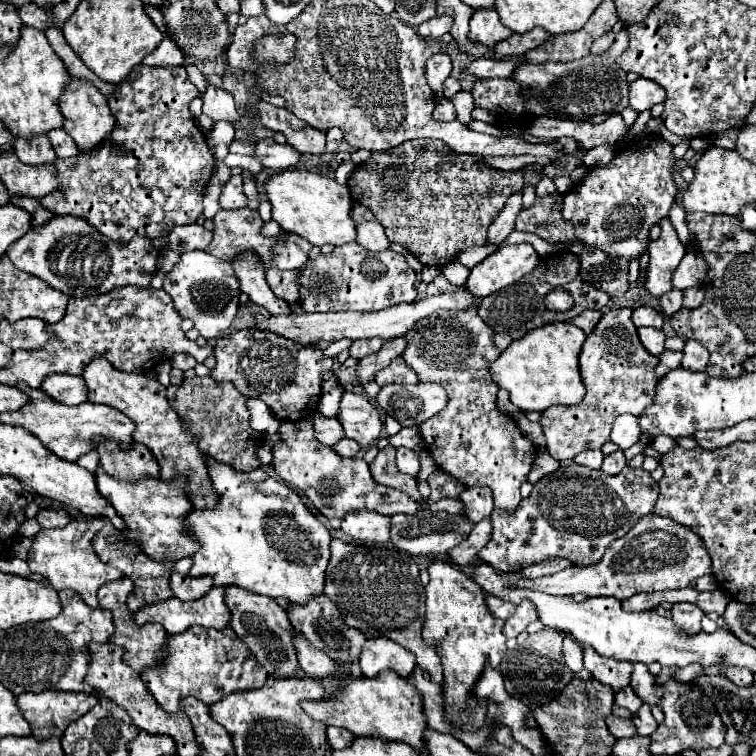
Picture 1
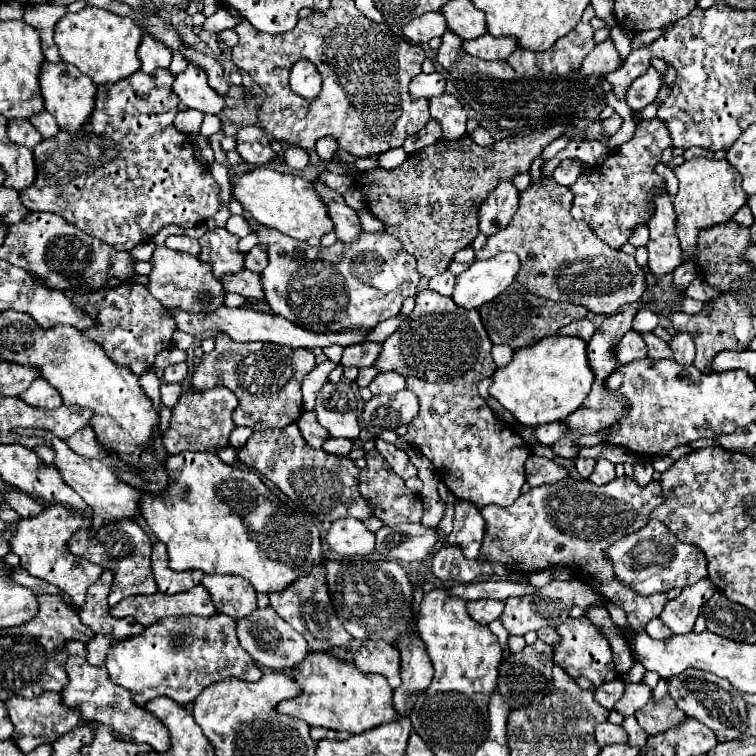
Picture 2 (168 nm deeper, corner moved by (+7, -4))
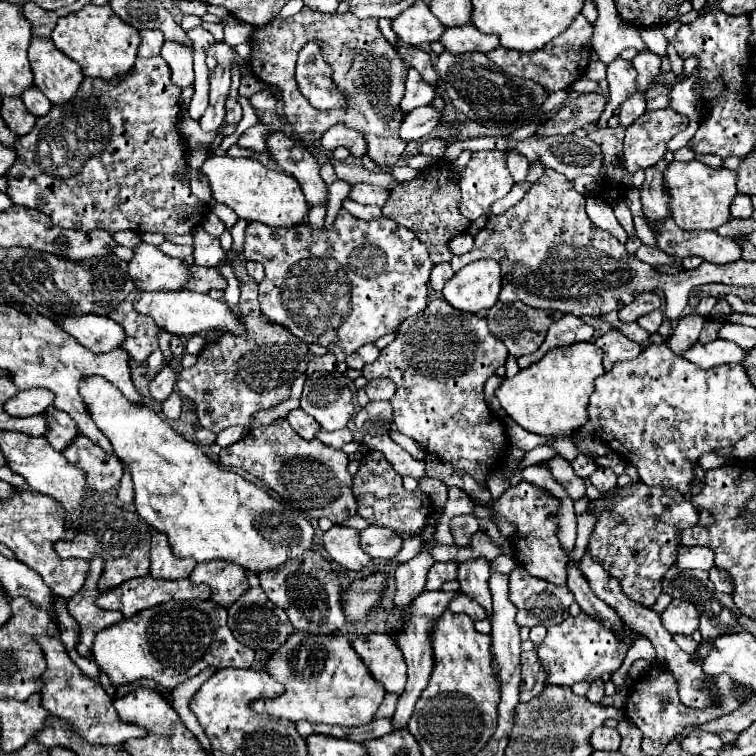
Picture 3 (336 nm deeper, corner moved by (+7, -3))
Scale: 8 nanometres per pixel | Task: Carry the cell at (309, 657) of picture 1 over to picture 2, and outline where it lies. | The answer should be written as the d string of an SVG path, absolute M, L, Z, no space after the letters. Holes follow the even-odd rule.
M272 606L254 610L248 618L238 622L238 640L240 646L256 660L256 664L272 670L294 670L306 656L310 654L308 644L304 642L304 636L300 636L292 626L288 626L276 612L272 612Z

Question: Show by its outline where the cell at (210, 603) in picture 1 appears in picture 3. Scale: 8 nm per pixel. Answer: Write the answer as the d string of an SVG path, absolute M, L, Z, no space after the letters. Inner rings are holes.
M152 575L124 581L112 591L100 591L96 605L102 609L116 609L124 617L132 617L138 611L156 607L170 599L194 599L188 579L152 579Z

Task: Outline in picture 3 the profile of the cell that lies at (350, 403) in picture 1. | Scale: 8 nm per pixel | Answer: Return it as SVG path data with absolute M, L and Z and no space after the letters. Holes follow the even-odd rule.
M314 371L304 383L300 407L312 415L324 431L344 429L354 413L352 391L342 373Z

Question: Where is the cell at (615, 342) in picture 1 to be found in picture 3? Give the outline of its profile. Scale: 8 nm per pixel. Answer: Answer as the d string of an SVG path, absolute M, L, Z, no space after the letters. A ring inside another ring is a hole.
M644 291L644 295L636 295L636 301L632 301L628 307L624 307L618 315L620 315L620 321L632 323L642 315L646 315L654 309L660 309L660 305L662 305L662 299L656 291Z

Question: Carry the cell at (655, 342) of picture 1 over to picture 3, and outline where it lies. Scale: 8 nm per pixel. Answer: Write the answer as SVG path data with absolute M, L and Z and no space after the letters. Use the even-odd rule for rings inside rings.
M610 329L602 337L598 337L594 343L596 343L596 347L600 347L604 351L604 369L606 371L610 371L614 367L614 363L618 363L618 361L630 361L640 355L640 343L630 341L616 329Z

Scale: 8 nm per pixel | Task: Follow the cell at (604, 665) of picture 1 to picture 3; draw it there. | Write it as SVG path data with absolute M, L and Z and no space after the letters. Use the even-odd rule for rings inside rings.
M580 613L578 617L568 617L564 623L550 627L546 639L536 647L536 653L546 671L548 685L572 687L576 681L594 681L606 671L614 673L638 637L642 637L642 633L624 625L624 639L616 639L616 631L608 631L608 627L600 627L596 619L588 619L588 615Z

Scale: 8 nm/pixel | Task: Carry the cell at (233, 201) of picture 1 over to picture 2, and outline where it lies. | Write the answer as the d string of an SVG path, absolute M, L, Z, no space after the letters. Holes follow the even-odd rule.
M160 68L152 76L134 72L120 82L100 84L94 112L80 132L60 132L56 138L42 140L36 146L36 180L30 188L20 192L22 204L30 212L58 214L88 236L112 244L116 250L132 250L152 240L166 224L190 228L212 218L224 206L220 200L220 186L212 178L210 168L194 156L192 140L174 126L180 102L172 92L174 80L176 74Z

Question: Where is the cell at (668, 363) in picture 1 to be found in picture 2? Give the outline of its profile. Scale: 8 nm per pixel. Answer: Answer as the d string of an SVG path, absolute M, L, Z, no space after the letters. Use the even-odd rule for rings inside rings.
M652 332L642 334L642 336L644 336L644 342L648 344L648 358L652 358L652 360L672 358L672 348L670 348L670 346L668 346L664 340L656 338Z

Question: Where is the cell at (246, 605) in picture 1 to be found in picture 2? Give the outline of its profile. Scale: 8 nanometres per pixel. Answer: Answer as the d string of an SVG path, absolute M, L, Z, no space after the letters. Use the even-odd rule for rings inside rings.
M204 574L202 586L210 592L216 610L232 616L232 620L236 622L242 620L242 616L248 616L258 608L254 588L240 576Z

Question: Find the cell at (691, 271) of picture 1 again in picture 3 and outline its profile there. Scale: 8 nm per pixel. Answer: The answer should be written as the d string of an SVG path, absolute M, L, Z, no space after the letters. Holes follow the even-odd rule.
M672 161L664 171L664 189L670 195L670 213L678 227L682 229L718 229L730 219L730 203L736 197L736 171L726 167L710 169L700 161Z

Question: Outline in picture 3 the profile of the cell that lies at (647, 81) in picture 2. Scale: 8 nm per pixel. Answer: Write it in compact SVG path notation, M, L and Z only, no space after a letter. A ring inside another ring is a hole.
M650 49L638 51L638 55L632 59L632 65L638 71L638 83L642 89L648 89L648 85L660 73L660 57Z

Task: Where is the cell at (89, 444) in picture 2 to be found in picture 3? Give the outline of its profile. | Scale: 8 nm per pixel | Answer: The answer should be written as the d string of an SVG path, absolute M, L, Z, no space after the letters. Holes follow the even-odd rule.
M48 407L44 411L44 415L48 415L48 431L44 433L46 441L56 451L62 451L74 439L74 435L78 433L76 425L72 423L72 419L68 415L64 415L62 411L58 411L54 407Z

